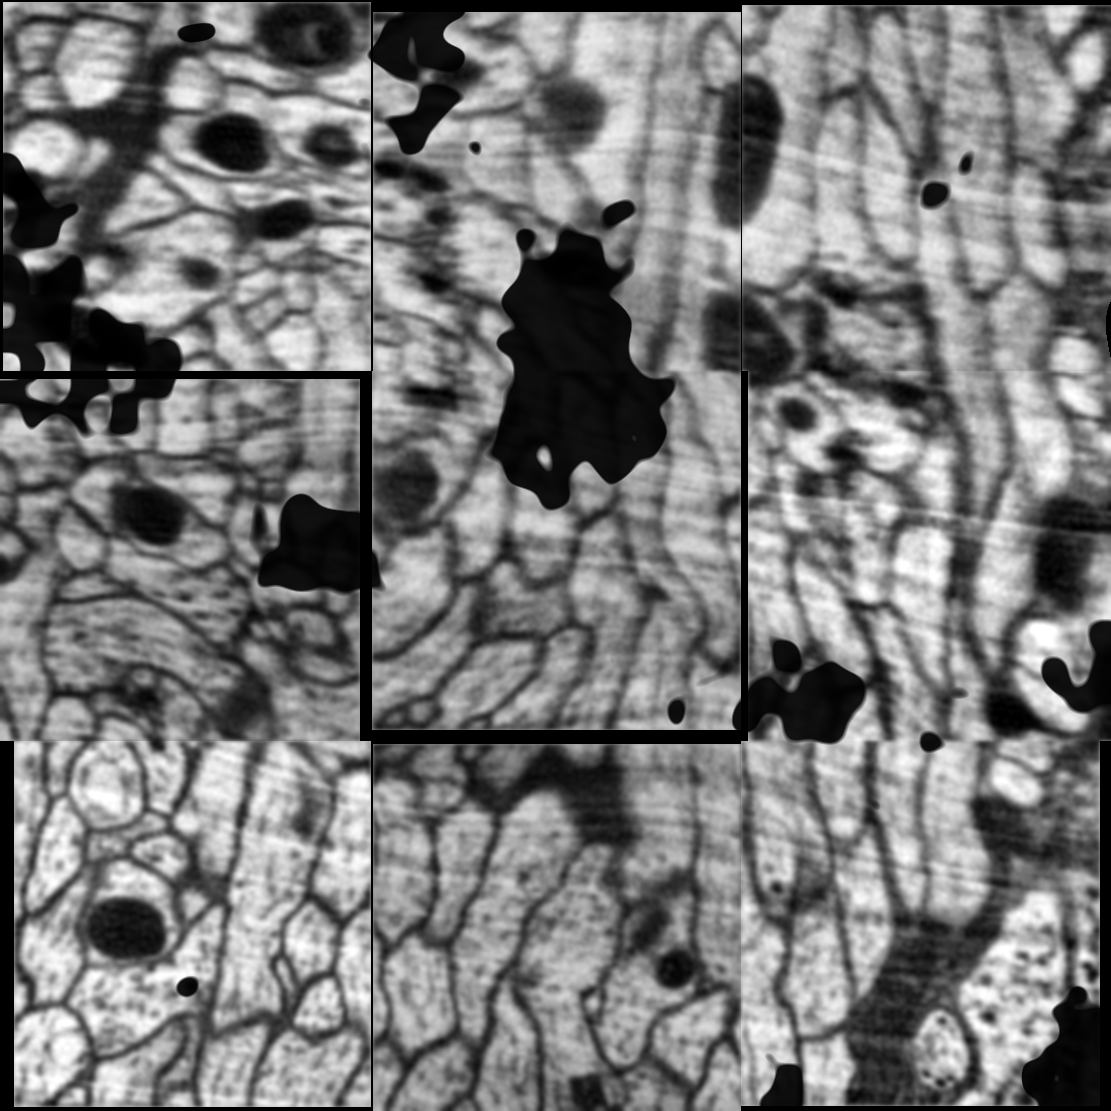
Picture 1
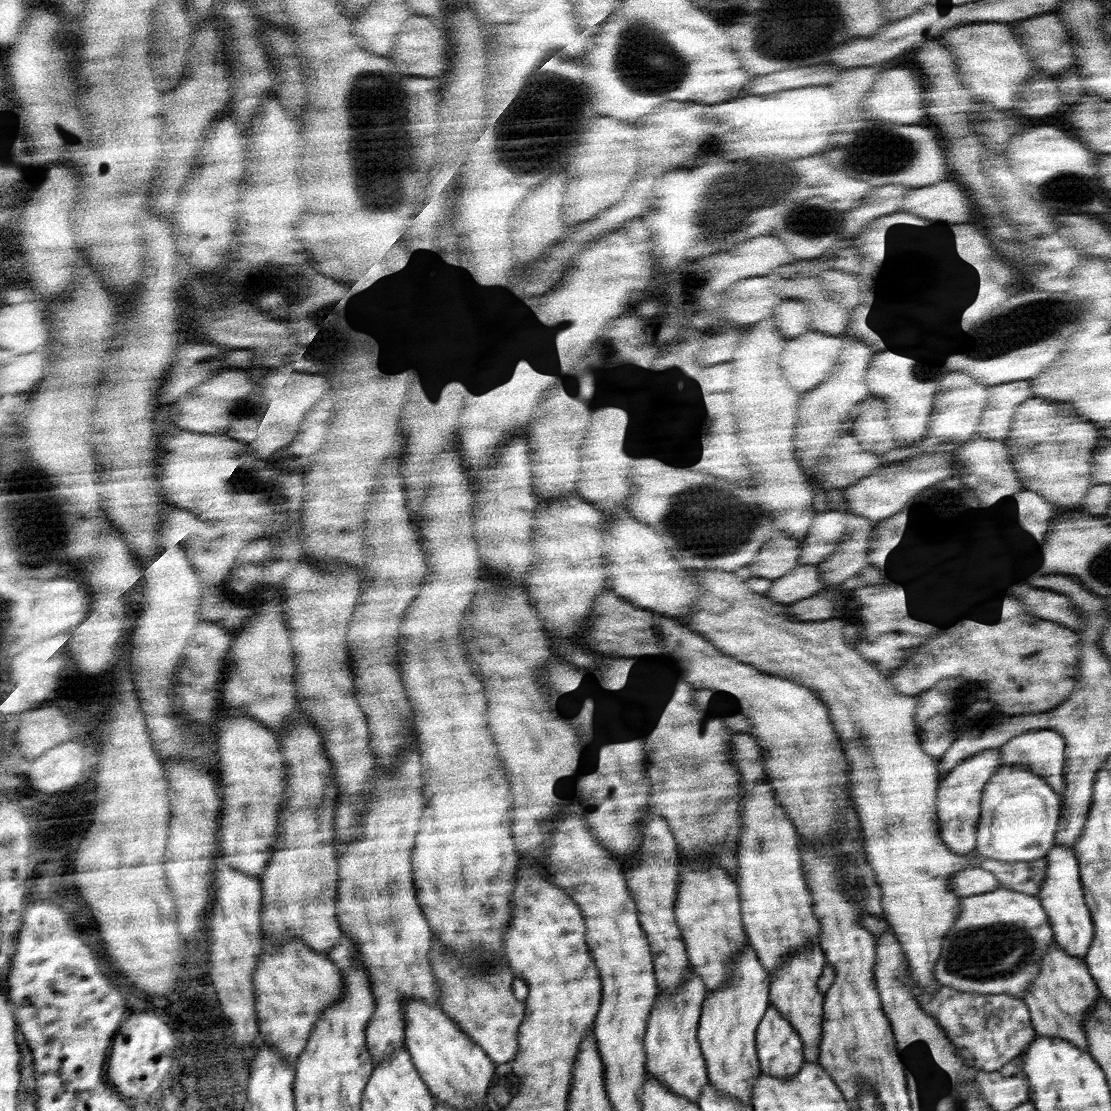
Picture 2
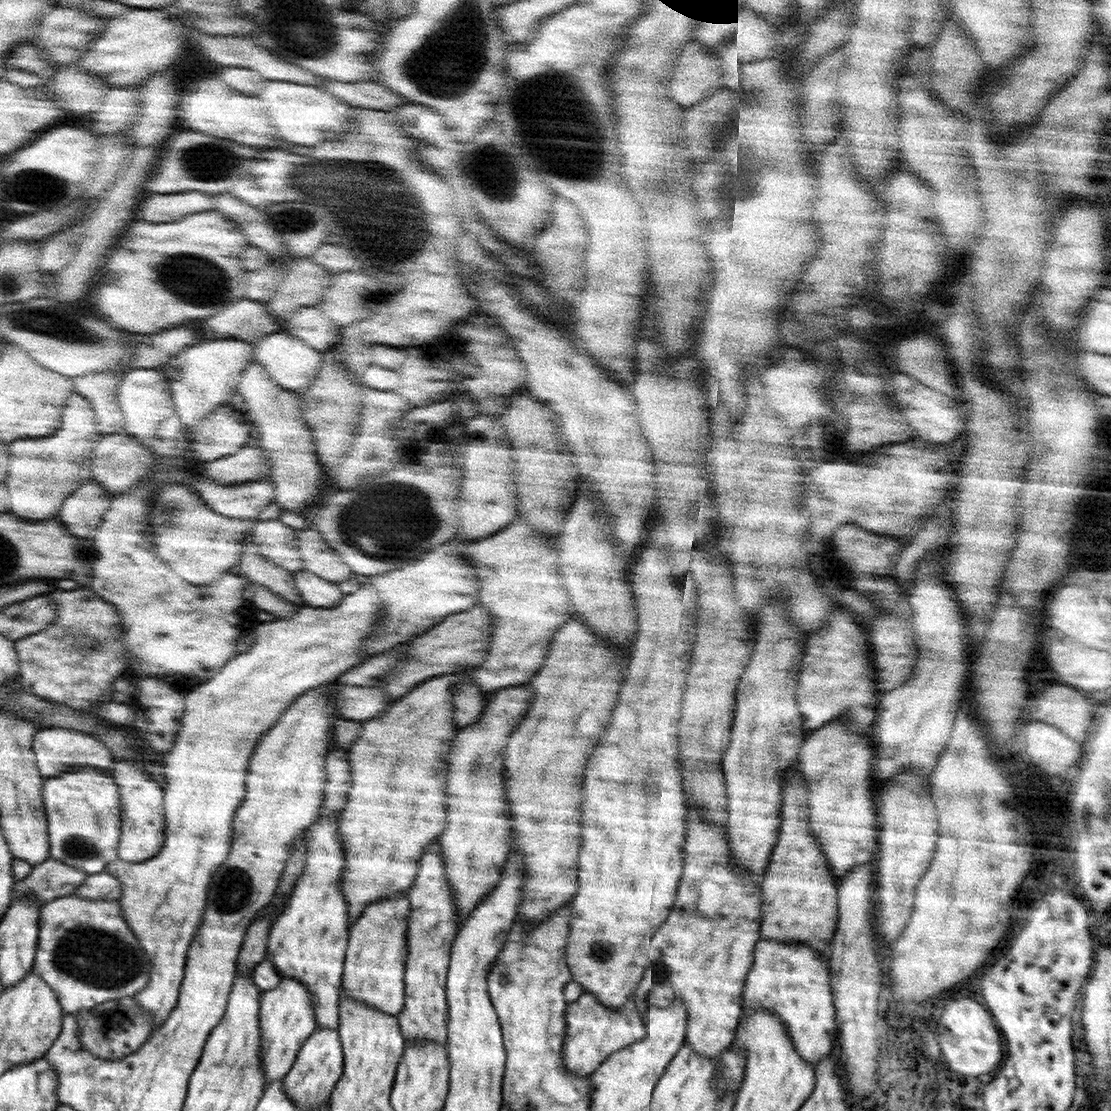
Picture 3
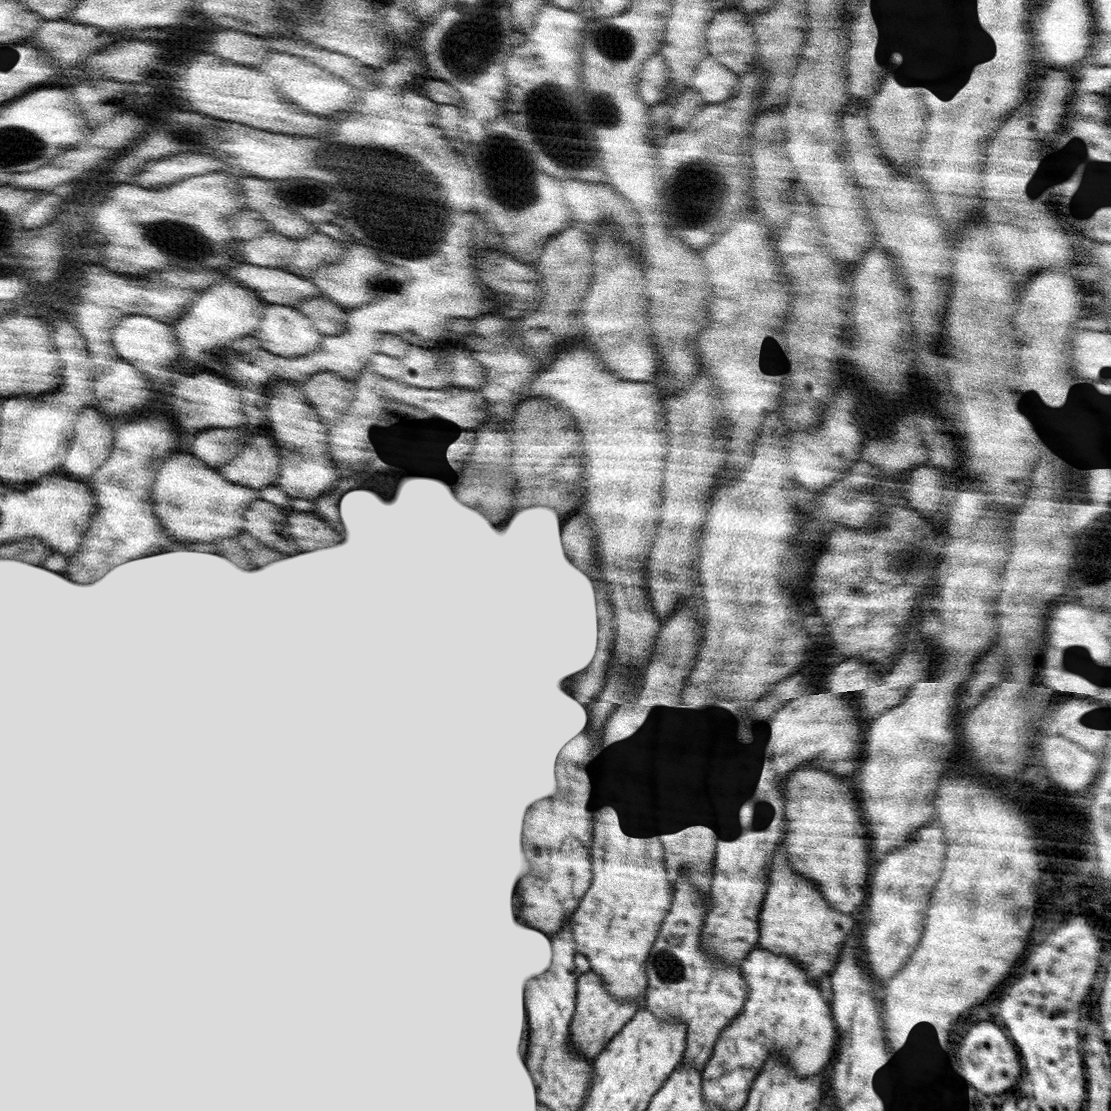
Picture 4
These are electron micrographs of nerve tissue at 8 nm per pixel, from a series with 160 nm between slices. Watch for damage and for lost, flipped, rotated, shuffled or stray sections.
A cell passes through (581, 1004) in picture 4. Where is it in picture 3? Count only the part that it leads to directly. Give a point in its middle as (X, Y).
(596, 1033)

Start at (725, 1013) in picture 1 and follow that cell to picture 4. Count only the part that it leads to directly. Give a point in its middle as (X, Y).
(627, 1074)

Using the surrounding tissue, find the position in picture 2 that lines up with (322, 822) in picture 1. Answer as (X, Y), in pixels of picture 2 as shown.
(795, 823)

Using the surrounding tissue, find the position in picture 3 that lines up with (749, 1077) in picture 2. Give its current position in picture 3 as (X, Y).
(349, 1080)

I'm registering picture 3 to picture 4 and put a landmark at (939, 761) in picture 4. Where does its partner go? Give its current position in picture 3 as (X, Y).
(934, 752)

